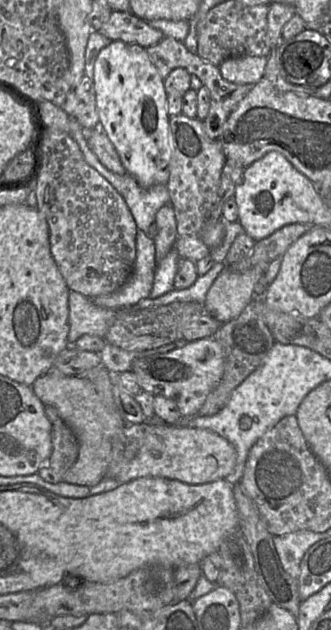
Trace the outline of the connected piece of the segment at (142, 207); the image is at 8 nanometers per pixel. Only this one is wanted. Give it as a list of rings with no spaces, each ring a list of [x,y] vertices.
[[[70,90],[67,93],[66,99],[61,106],[61,108],[69,115],[70,129],[69,134],[75,140],[77,145],[80,148],[80,151],[83,155],[84,160],[88,165],[94,168],[102,177],[104,177],[124,198],[126,204],[128,205],[134,220],[137,224],[138,229],[144,231],[149,235],[149,228],[153,222],[156,222],[156,213],[158,210],[166,205],[171,203],[171,198],[168,193],[165,184],[156,184],[148,188],[144,188],[138,184],[136,179],[130,174],[126,173],[123,175],[116,174],[108,170],[97,158],[97,156],[89,148],[87,141],[83,135],[83,127],[78,123],[74,118],[74,110],[77,106],[77,98],[73,90]]]

